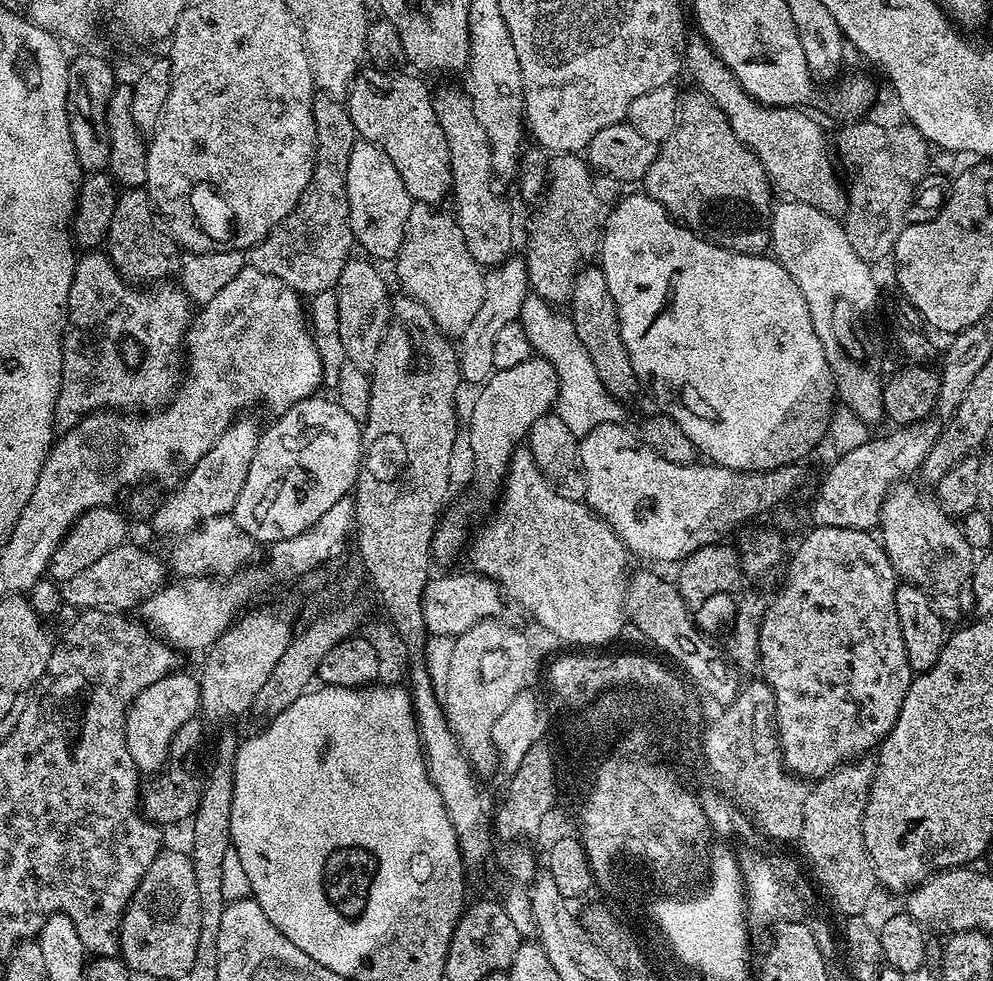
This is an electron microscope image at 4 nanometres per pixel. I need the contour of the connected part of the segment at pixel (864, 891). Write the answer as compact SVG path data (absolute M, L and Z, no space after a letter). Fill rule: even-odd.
M860 758L855 762L849 762L831 772L829 776L821 776L811 785L808 797L804 803L804 821L800 831L799 847L804 847L812 868L816 871L818 879L824 883L826 891L832 895L836 908L844 918L850 916L863 916L868 912L868 903L872 895L878 889L876 868L872 864L870 854L866 850L866 842L862 834L862 818L866 810L868 795L872 789L872 780L876 777L877 765L868 761L868 758Z

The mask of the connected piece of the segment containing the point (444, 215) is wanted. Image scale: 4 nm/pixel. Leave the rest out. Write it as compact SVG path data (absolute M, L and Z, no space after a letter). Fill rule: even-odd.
M413 203L406 218L404 242L394 257L394 265L396 264L396 276L404 287L401 288L403 295L410 296L422 306L426 306L426 310L430 310L430 318L434 318L434 322L444 331L445 336L458 338L466 330L466 326L474 322L478 309L482 306L485 273L481 265L476 264L474 258L470 258L455 215L451 211L440 211L444 210L430 204Z

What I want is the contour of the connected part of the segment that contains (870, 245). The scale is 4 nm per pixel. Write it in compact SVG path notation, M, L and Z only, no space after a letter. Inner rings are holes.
M860 120L857 124L846 125L845 128L837 134L836 140L834 136L834 152L838 157L839 167L843 169L843 171L844 168L848 171L848 180L846 176L846 207L842 213L843 228L845 233L849 236L850 244L854 246L854 251L858 254L858 257L869 262L876 262L876 260L884 259L888 260L889 257L893 255L895 244L898 242L898 238L906 225L906 210L914 198L914 190L918 186L918 182L922 182L922 178L929 175L930 172L930 168L928 168L928 151L930 151L930 145L927 138L925 138L913 124L907 122L899 123L900 124L894 125L893 128L879 128L872 120Z

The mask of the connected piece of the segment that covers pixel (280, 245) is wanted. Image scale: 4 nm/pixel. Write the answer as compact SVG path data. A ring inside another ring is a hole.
M317 95L312 102L312 113L316 131L316 165L310 182L294 210L290 210L290 214L286 214L286 218L282 218L264 240L250 249L251 267L286 282L286 286L308 298L335 289L353 255L346 170L350 150L354 150L358 139L354 122L350 122L348 109L341 101Z

